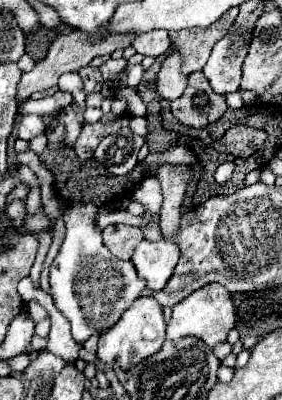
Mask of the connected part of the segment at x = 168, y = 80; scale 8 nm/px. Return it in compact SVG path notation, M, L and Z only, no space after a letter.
M173 51L161 63L161 71L157 77L157 93L163 99L175 101L183 95L185 87L187 87L187 75L183 75L181 71L181 55Z

